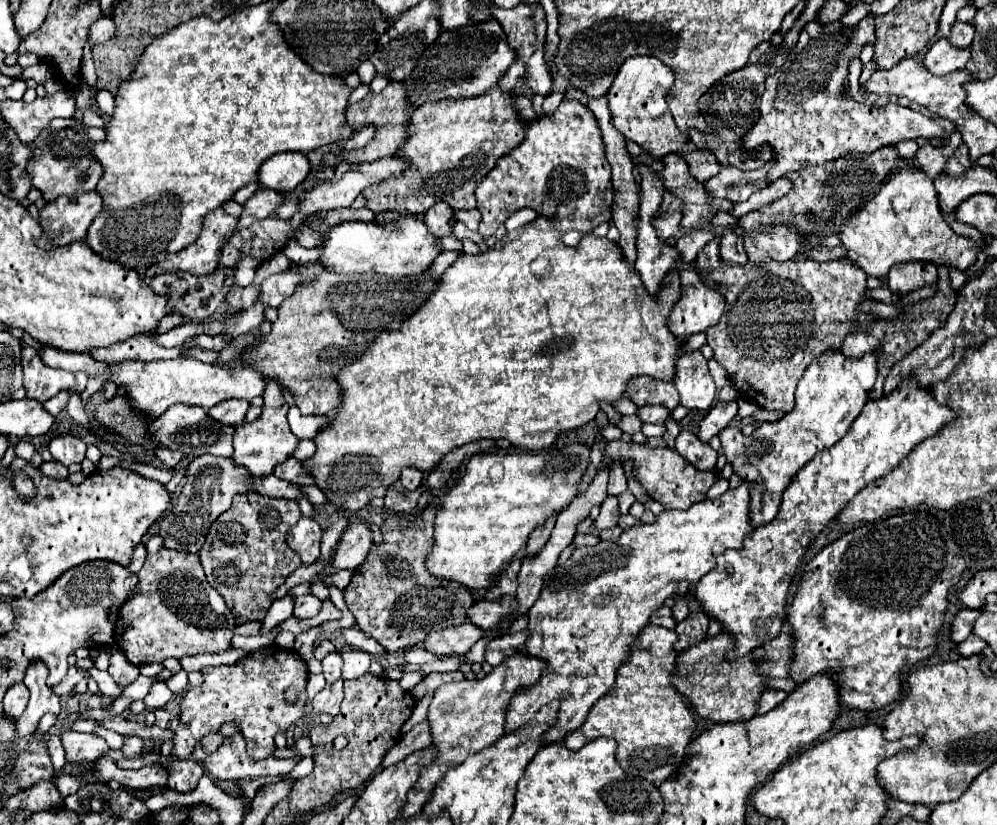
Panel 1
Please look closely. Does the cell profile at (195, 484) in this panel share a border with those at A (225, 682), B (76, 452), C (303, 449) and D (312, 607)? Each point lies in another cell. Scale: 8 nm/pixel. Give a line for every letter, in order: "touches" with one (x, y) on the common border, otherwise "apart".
A: apart
B: apart
C: apart
D: apart

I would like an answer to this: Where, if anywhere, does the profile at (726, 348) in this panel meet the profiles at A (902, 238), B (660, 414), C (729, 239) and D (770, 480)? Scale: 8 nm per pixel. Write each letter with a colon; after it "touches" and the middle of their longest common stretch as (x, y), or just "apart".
A: touches (856, 267)
B: apart
C: touches (743, 249)
D: touches (803, 374)

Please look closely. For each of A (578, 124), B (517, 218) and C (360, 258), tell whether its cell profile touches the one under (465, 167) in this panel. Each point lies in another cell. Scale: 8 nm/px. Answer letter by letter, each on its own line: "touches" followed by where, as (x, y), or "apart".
A: touches (498, 161)
B: apart
C: touches (413, 214)

